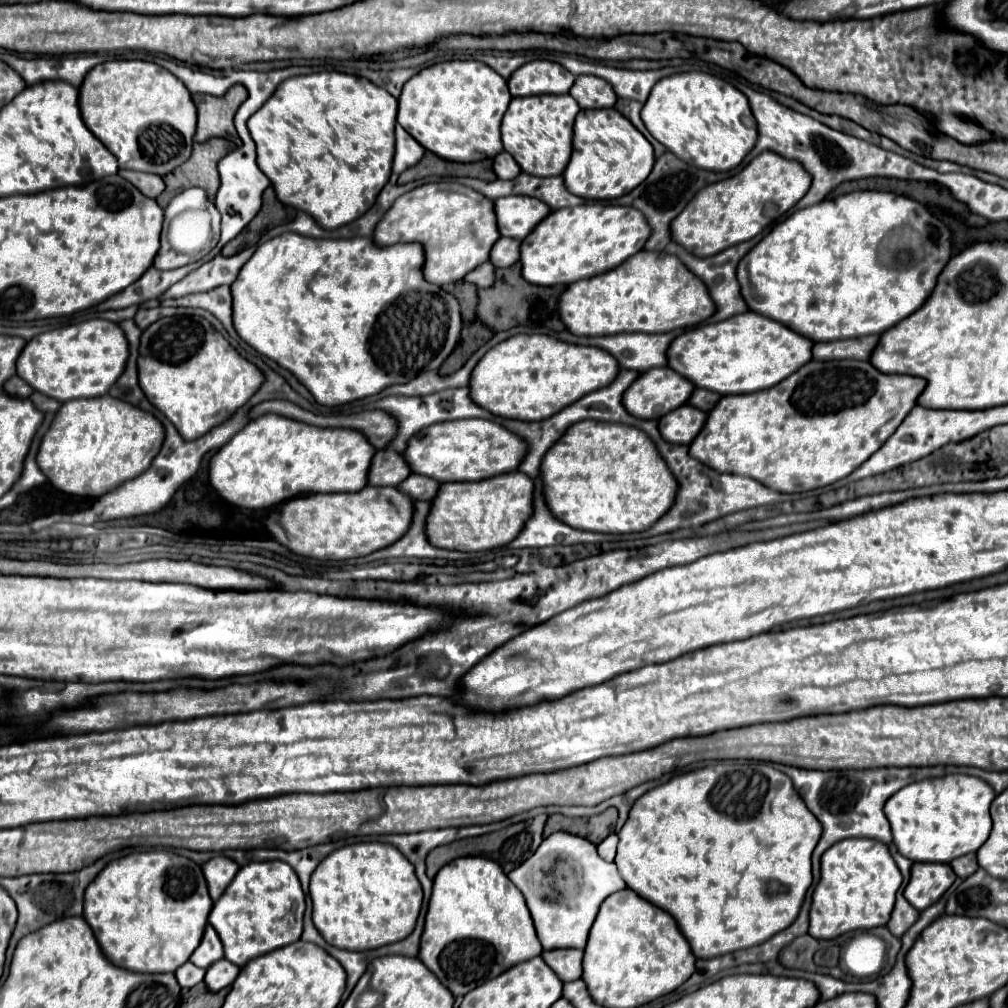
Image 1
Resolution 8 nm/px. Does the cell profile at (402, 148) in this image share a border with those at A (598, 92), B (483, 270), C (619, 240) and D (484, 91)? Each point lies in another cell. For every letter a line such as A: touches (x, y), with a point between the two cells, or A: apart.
A: apart
B: apart
C: apart
D: touches (411, 135)

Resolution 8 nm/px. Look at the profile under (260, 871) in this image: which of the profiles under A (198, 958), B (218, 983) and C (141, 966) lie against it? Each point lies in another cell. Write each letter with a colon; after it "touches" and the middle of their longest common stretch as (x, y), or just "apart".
A: touches (219, 937)
B: touches (232, 962)
C: touches (209, 912)

